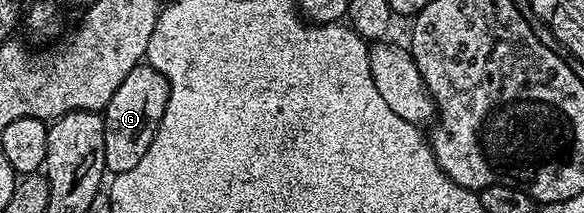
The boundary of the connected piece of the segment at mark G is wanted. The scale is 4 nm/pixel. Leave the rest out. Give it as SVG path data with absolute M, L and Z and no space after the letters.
M147 62L137 64L126 78L122 78L122 86L114 90L114 98L103 110L104 119L104 152L105 165L120 164L121 169L131 168L146 154L158 126L162 122L162 114L168 101L168 80L156 68Z

